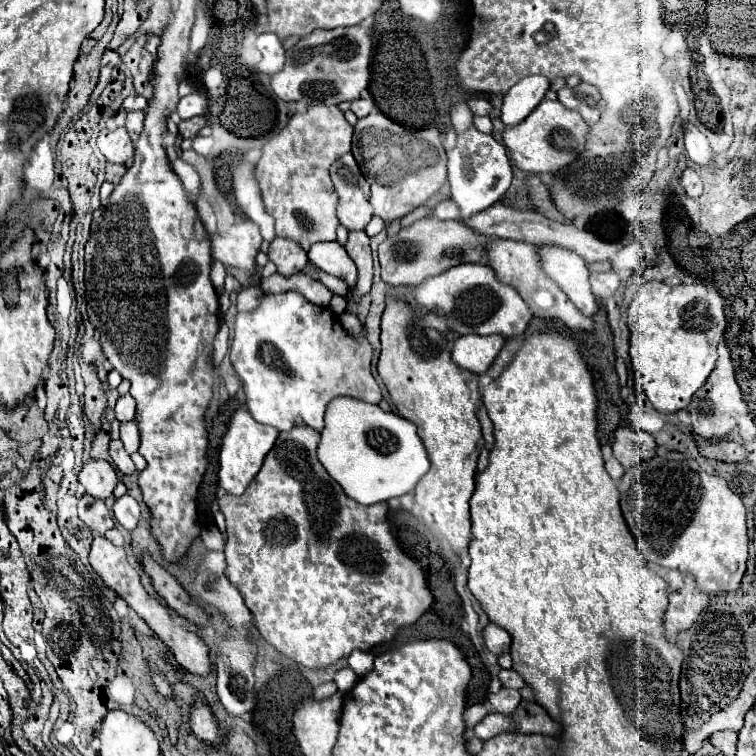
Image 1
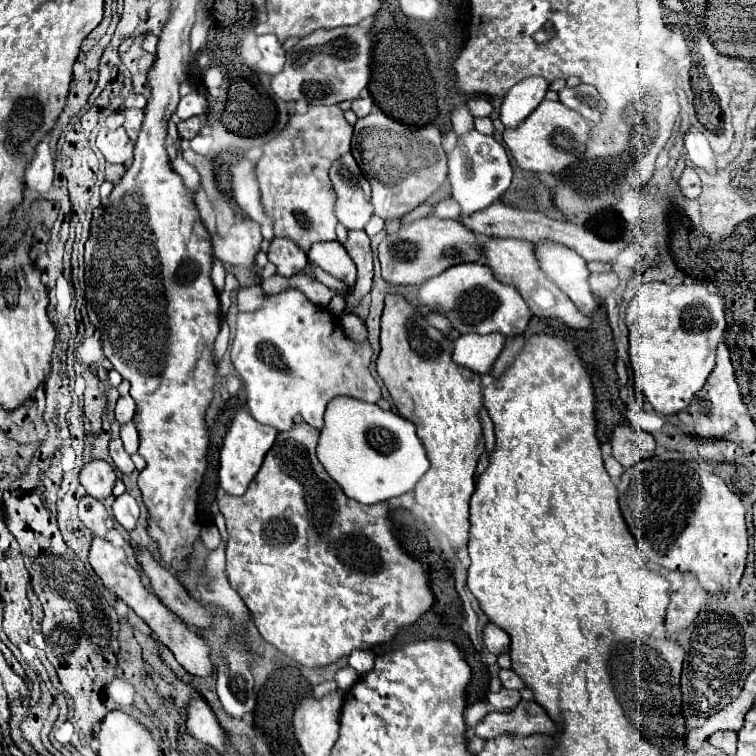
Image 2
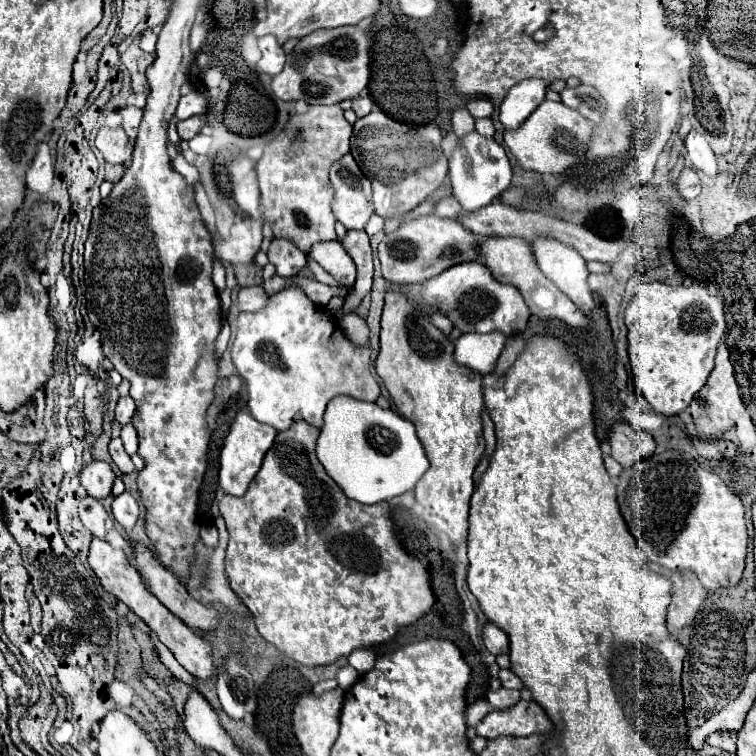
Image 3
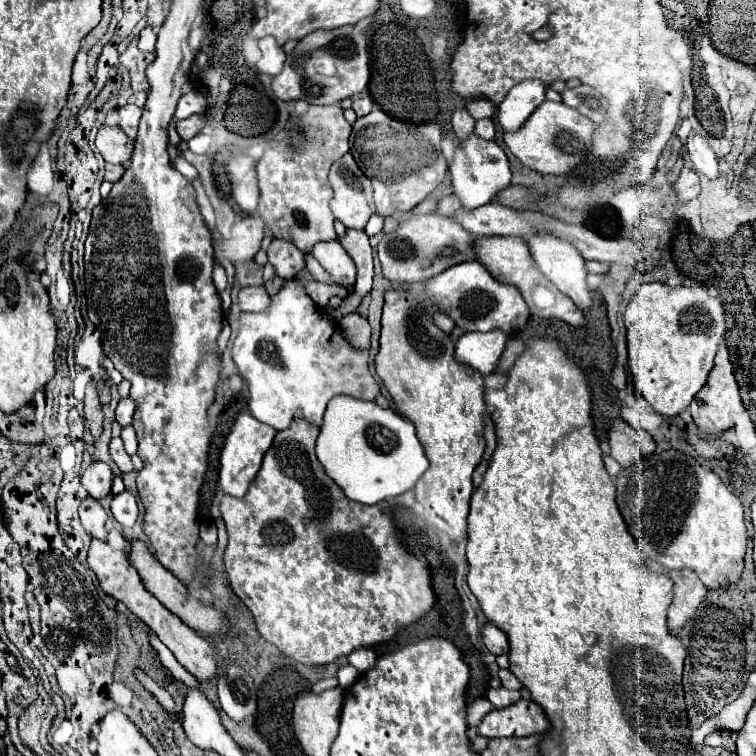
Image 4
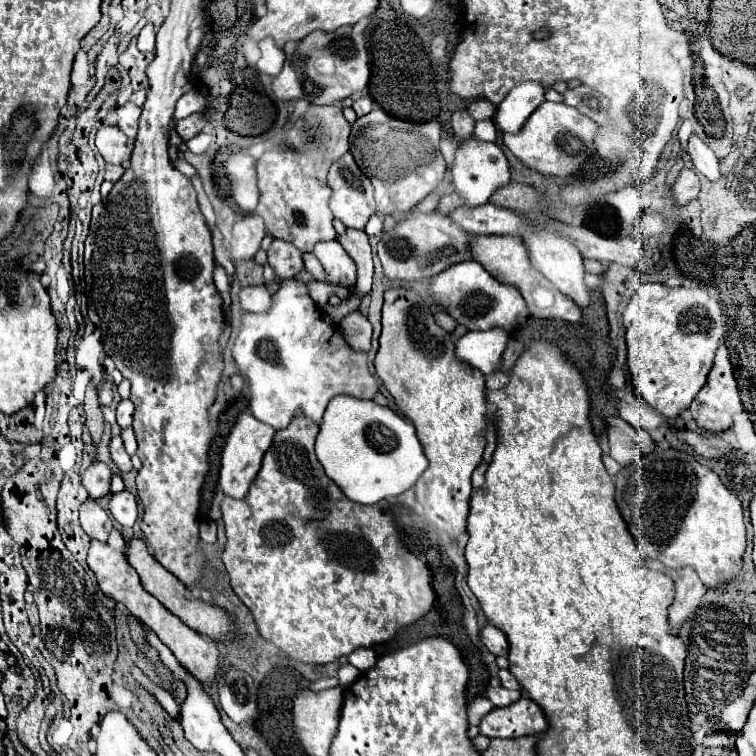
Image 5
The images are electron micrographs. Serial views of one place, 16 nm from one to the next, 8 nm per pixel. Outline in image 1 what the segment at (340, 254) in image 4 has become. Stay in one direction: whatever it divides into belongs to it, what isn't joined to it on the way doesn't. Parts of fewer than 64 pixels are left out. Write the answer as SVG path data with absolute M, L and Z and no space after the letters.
M338 242L314 244L308 252L308 258L316 268L320 268L336 278L342 278L350 288L356 286L356 280L358 280L356 264L352 262L348 252Z

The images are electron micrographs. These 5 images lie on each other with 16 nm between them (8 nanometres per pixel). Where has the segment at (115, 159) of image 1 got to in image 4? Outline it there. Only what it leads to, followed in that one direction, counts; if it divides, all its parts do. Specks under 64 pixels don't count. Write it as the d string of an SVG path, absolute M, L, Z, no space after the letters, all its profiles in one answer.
M100 128L96 134L96 148L108 164L124 164L132 158L134 142L122 128Z

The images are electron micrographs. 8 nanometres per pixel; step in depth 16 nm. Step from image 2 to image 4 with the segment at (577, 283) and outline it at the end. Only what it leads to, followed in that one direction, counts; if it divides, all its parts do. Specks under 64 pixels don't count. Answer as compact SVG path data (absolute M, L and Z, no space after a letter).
M538 234L538 236L532 236L528 240L528 246L530 246L530 252L532 252L532 258L534 258L534 264L536 268L550 280L556 284L556 288L560 292L564 292L582 312L590 310L592 308L592 294L588 290L588 284L586 284L586 266L584 266L584 258L578 254L578 250L574 246L570 246L568 242L564 240L558 240L556 236L552 234Z

